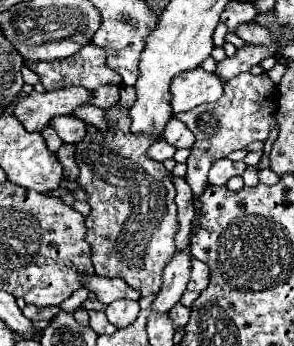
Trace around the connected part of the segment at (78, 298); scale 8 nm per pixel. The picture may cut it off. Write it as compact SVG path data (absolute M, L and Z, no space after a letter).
M79 288L79 290L75 290L75 292L71 294L71 298L69 298L67 302L59 304L59 308L61 308L63 312L75 312L77 308L83 306L83 302L87 300L87 296L89 296L89 292L87 292L85 288Z

